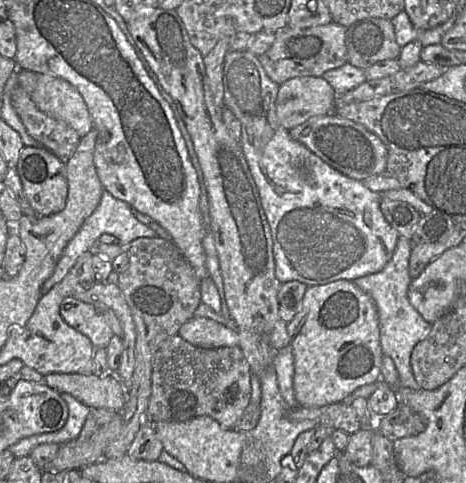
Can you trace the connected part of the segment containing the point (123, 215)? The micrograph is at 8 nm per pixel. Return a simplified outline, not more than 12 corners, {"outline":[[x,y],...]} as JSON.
{"outline":[[104,190],[100,204],[65,248],[46,294],[104,234],[127,248],[157,236],[128,203]]}

